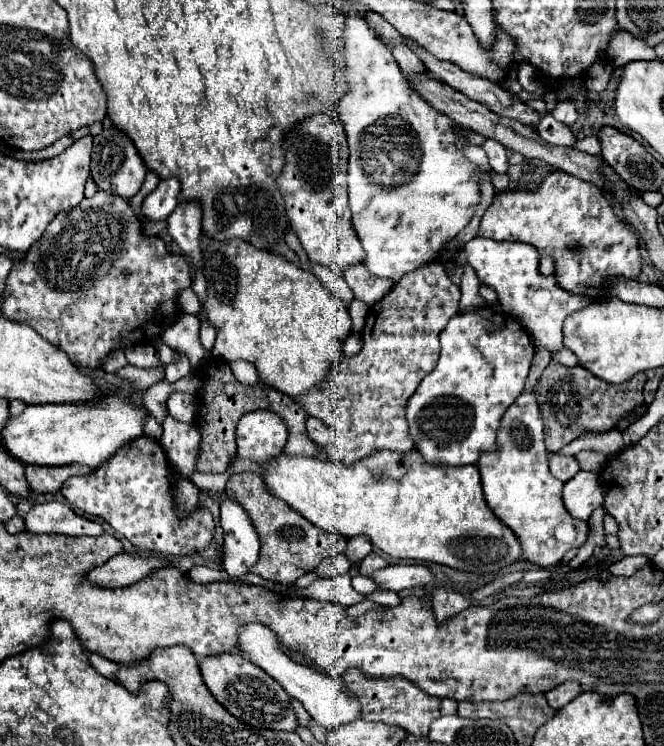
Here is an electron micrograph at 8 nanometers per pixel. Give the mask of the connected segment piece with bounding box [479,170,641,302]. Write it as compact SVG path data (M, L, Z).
M551 172L537 188L525 190L509 190L503 194L497 194L491 202L491 206L485 210L479 236L491 238L497 242L509 240L509 242L525 242L533 244L541 256L551 256L555 262L555 280L557 284L571 292L591 298L593 302L603 302L609 298L605 292L609 286L609 278L623 276L629 280L637 280L641 274L641 254L639 254L639 236L637 232L625 224L621 218L617 218L611 200L591 182L585 182L581 178L575 178L567 172Z

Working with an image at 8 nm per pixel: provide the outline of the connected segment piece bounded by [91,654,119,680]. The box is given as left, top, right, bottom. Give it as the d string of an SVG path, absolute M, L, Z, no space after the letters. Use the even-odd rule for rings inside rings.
M91 654L91 662L93 662L93 666L97 666L97 670L103 676L107 676L111 680L117 680L117 672L119 672L119 664L117 662L111 662L111 660L107 660L107 658L99 656L99 654Z

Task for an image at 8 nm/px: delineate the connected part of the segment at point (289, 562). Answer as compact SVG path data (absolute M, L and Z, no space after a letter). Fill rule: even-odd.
M251 472L233 474L229 478L225 490L237 504L241 504L247 510L247 514L259 534L259 542L261 542L259 552L261 554L259 554L259 562L255 562L255 570L251 570L253 574L259 574L261 578L271 580L271 582L293 584L299 576L303 576L307 572L315 572L321 560L331 558L345 550L345 538L333 536L325 530L313 526L299 512L295 512L291 506L287 506L283 500L267 494L265 484L259 478L259 474L251 474Z

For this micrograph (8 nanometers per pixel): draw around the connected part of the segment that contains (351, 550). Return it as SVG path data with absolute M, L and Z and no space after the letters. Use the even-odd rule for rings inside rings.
M355 536L347 542L347 550L345 550L345 556L349 558L351 564L359 564L369 552L371 552L371 542L369 538L363 538L363 536Z

